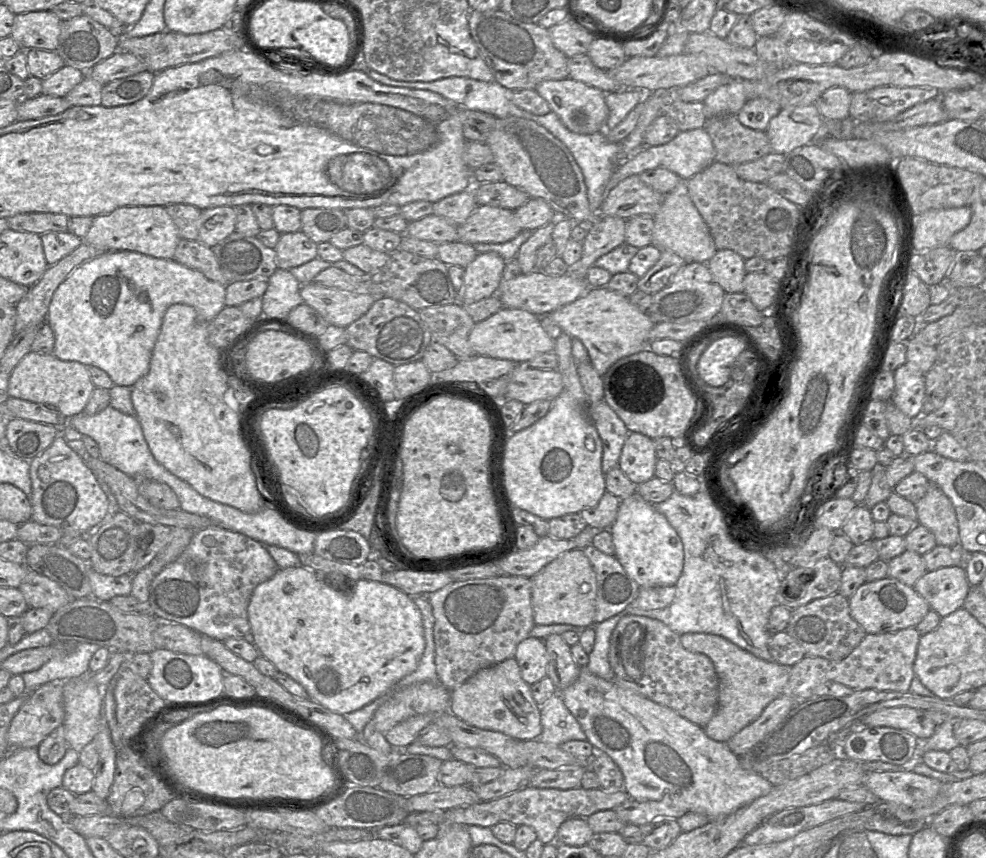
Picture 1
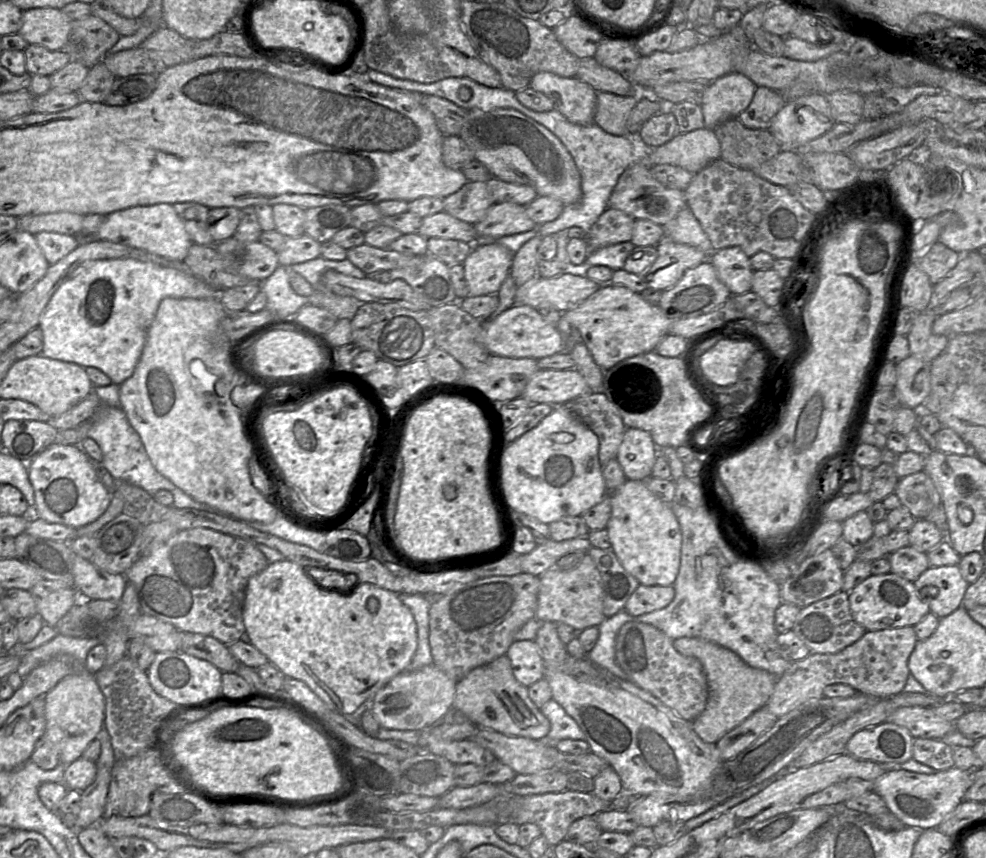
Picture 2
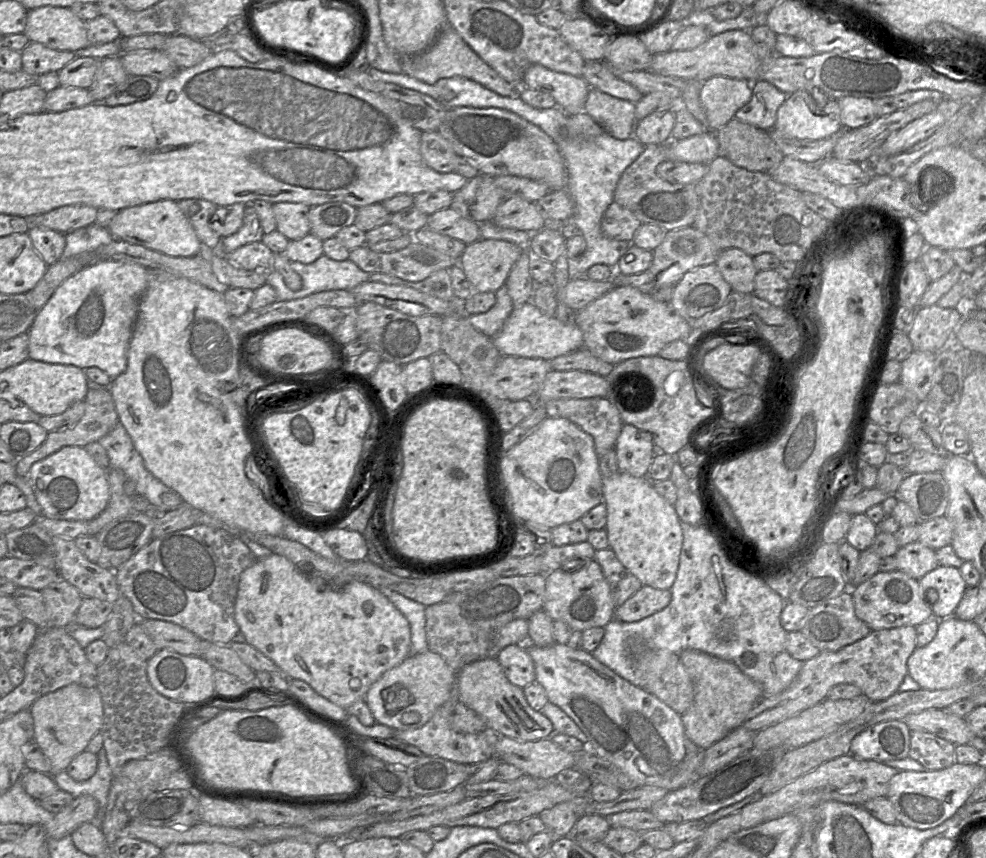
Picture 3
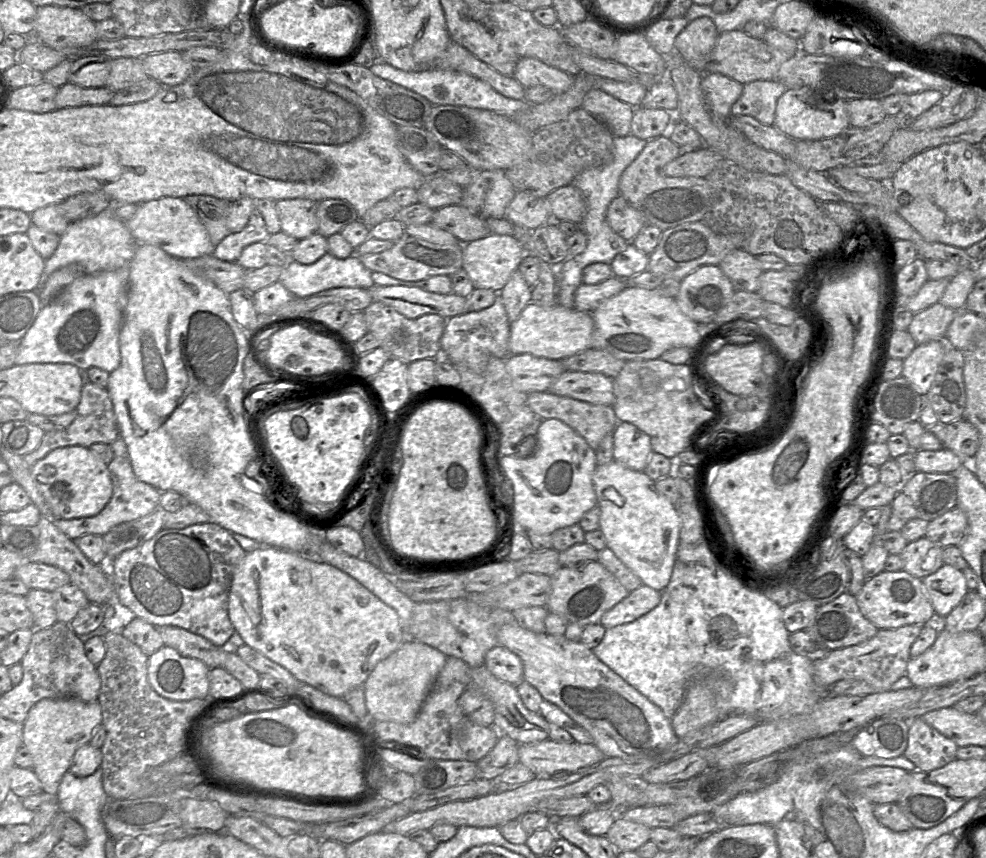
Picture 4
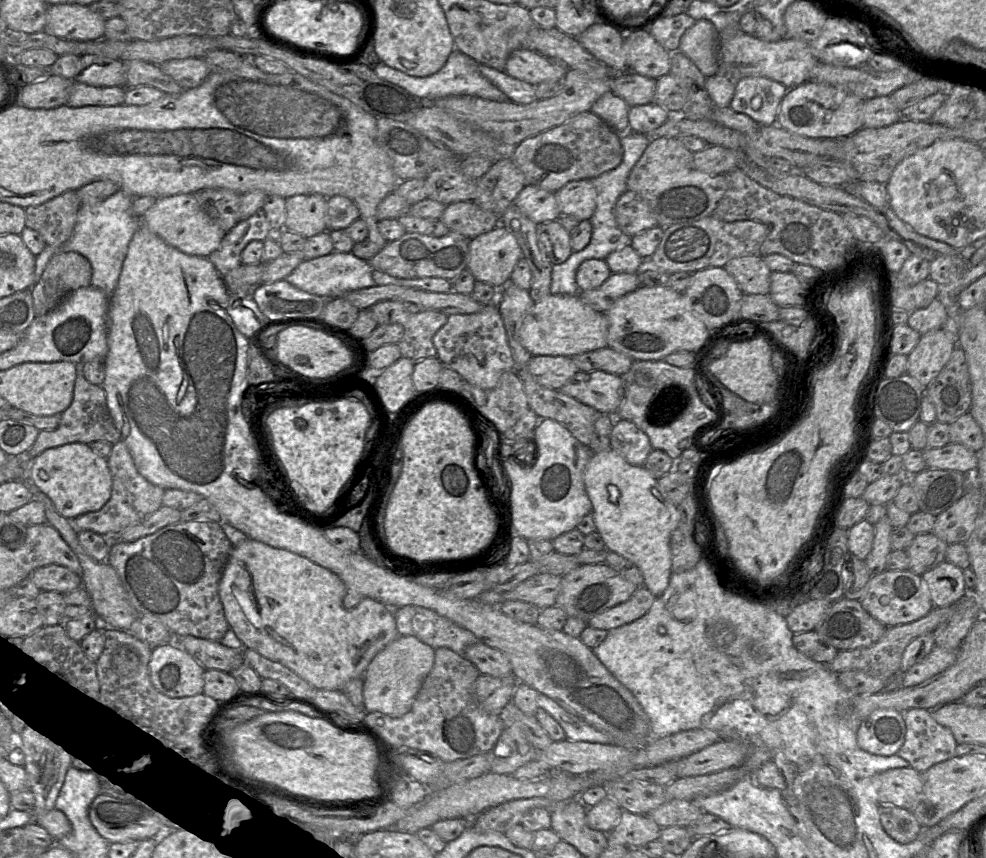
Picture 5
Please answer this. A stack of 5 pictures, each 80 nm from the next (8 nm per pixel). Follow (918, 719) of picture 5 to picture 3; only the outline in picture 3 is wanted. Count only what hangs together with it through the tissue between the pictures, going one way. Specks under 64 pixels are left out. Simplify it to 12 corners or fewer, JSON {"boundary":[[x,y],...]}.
{"boundary":[[911,731],[908,757],[928,771],[956,763],[955,746]]}

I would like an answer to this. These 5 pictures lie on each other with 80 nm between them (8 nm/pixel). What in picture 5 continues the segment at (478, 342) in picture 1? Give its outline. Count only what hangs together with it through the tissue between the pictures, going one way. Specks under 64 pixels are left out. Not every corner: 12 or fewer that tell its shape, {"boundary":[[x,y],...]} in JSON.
{"boundary":[[579,295],[534,303],[519,331],[532,356],[607,347],[608,321]]}

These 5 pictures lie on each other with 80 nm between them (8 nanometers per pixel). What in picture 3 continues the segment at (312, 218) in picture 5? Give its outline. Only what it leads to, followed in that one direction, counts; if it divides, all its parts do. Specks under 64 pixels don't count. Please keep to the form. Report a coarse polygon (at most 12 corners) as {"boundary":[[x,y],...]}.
{"boundary":[[273,204],[276,230],[290,241],[310,232],[309,205]]}

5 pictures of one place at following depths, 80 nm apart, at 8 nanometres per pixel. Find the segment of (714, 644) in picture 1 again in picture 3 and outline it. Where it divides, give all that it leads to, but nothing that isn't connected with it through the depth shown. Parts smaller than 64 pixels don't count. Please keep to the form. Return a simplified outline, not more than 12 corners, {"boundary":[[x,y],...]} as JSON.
{"boundary":[[680,660],[694,684],[681,719],[705,750],[742,725],[763,688],[730,661]]}

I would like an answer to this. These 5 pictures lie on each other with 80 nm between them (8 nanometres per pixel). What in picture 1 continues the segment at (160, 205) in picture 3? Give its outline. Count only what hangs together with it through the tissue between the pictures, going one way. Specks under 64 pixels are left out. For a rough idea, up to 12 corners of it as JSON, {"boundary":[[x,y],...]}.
{"boundary":[[166,207],[94,217],[83,242],[101,253],[172,260],[180,237]]}

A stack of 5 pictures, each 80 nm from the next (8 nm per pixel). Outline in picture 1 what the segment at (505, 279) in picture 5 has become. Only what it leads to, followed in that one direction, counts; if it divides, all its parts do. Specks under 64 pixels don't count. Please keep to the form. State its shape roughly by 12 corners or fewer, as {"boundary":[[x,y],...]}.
{"boundary":[[478,254],[464,268],[459,302],[495,295],[506,262]]}

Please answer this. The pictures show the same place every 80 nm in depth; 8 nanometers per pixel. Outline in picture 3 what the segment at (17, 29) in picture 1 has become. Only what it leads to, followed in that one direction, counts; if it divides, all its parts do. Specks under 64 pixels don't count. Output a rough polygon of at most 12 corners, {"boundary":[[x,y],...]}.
{"boundary":[[70,8],[30,10],[24,34],[54,50],[90,45]]}

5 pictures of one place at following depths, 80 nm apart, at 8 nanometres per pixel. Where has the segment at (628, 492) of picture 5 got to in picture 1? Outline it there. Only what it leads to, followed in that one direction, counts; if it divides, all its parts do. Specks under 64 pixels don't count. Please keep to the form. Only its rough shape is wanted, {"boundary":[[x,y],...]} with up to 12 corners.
{"boundary":[[637,492],[609,528],[640,588],[675,586],[684,547]]}

